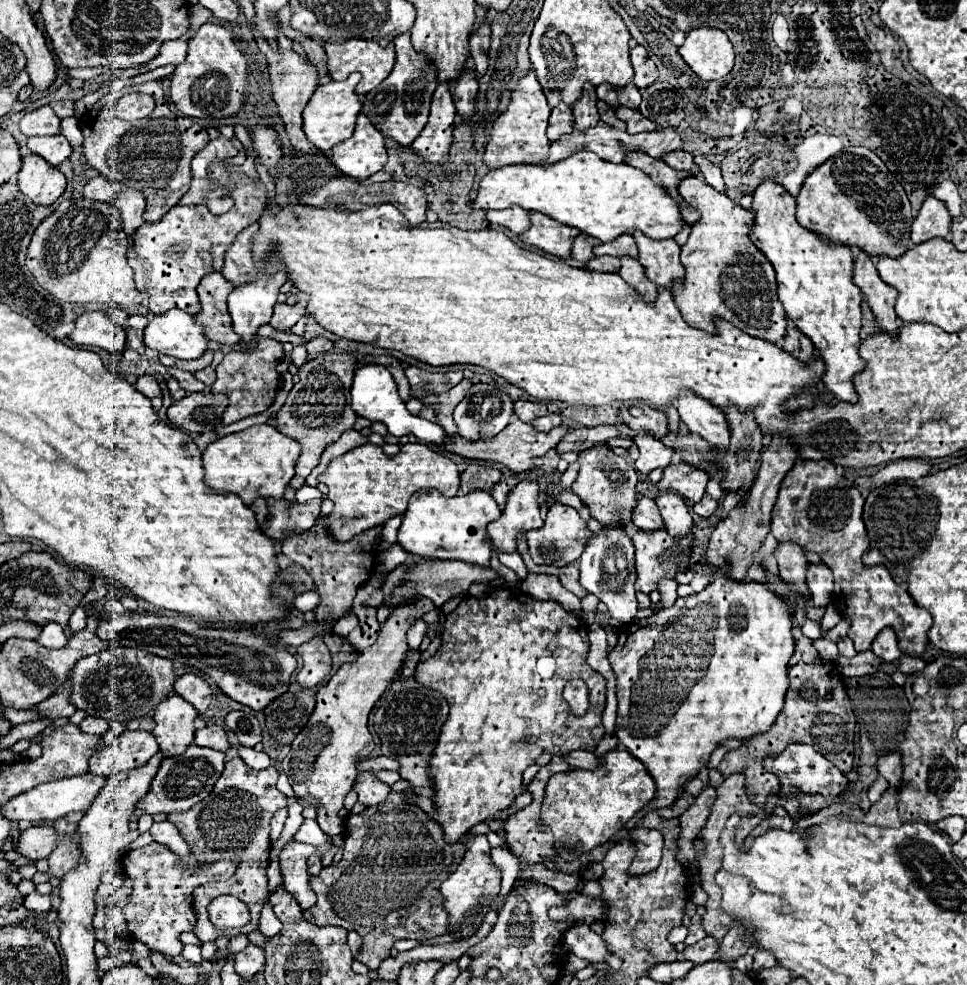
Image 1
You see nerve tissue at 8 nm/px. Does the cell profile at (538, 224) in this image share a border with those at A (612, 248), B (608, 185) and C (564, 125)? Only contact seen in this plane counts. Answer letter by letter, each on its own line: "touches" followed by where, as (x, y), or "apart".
A: apart
B: touches (556, 220)
C: apart

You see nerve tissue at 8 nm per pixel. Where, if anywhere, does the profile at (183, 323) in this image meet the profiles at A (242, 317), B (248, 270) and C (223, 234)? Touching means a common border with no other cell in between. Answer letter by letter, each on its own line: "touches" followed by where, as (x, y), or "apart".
A: apart
B: apart
C: touches (174, 308)

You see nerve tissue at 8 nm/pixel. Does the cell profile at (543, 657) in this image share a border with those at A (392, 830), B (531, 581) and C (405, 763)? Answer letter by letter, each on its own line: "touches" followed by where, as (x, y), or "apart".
A: touches (443, 833)
B: touches (534, 597)
C: touches (442, 724)

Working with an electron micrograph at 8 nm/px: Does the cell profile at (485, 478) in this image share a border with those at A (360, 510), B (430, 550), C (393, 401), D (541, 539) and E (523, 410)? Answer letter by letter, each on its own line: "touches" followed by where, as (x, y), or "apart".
A: touches (459, 481)
B: touches (474, 490)
C: apart
D: apart
E: apart

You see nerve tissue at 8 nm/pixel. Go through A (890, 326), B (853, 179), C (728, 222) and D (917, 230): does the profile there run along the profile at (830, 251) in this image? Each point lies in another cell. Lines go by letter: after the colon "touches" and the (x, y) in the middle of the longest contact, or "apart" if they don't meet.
A: touches (853, 275)
B: touches (817, 233)
C: touches (770, 263)
D: apart

